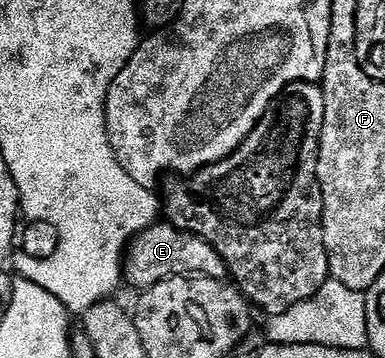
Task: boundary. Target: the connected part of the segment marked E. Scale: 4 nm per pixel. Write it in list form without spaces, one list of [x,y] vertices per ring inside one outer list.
[[[157,224],[146,228],[137,238],[128,243],[124,255],[123,281],[137,286],[137,291],[148,290],[154,284],[165,282],[171,278],[187,278],[189,276],[203,276],[205,278],[229,277],[228,266],[218,256],[218,252],[206,240],[189,230],[179,230],[171,224]]]

